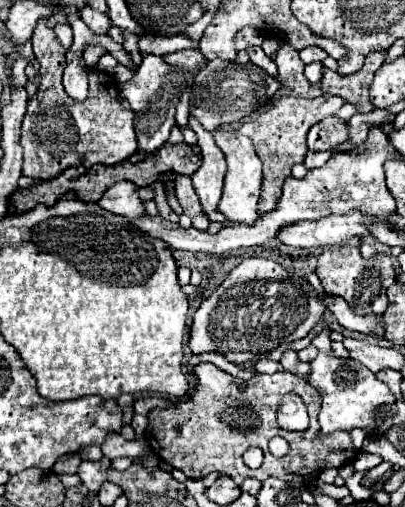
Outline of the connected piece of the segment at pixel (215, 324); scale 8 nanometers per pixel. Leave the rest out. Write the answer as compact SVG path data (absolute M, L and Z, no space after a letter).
M248 258L240 262L196 310L188 346L192 354L220 352L230 362L238 364L238 354L266 354L282 344L304 338L328 310L336 314L336 320L344 328L382 338L382 316L358 316L350 310L344 298L328 294L322 298L306 278L288 272L278 262Z

